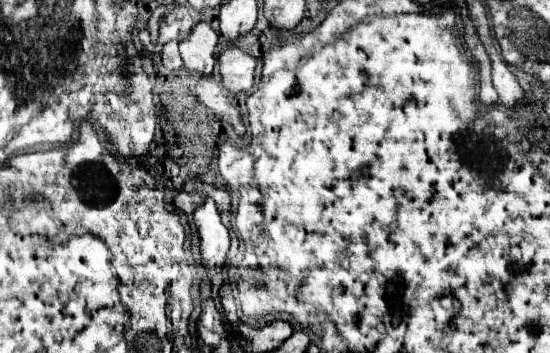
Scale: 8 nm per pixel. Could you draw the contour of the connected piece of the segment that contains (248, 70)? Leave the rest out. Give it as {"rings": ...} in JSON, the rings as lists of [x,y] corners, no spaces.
{"rings":[[[237,45],[227,47],[217,57],[219,73],[229,91],[247,91],[253,87],[255,59]]]}

